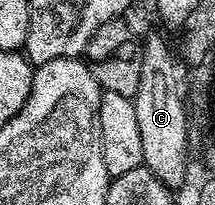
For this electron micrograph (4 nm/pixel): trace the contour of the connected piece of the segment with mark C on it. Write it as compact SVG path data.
M159 34L142 39L141 81L137 83L134 96L137 108L137 125L141 131L143 165L166 186L178 188L187 178L187 124L189 108L185 103L185 92L181 90L180 59Z

